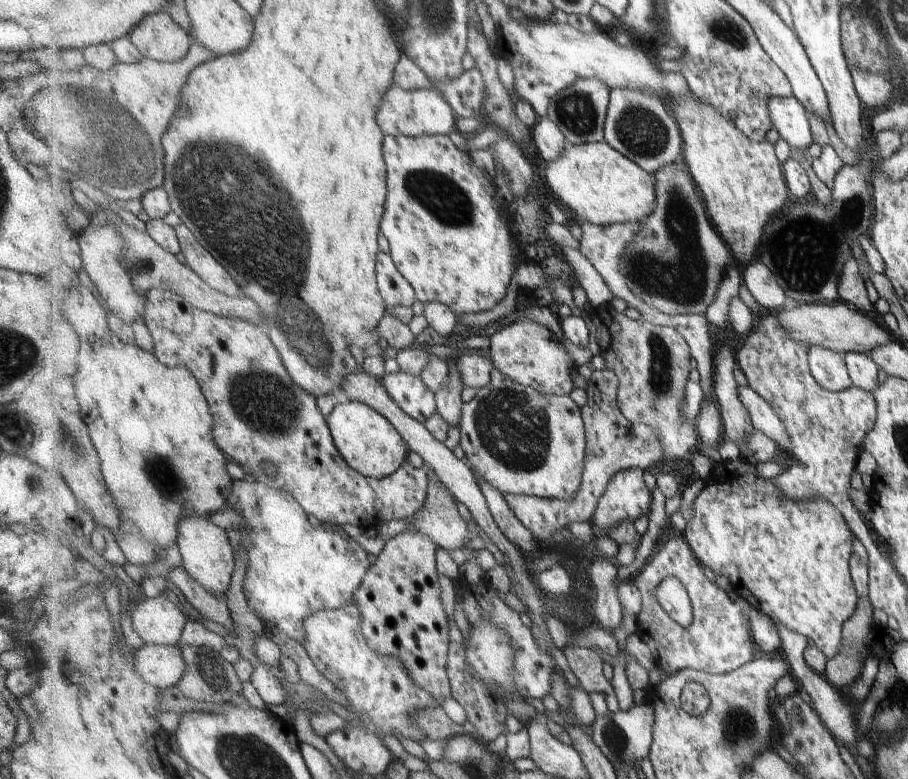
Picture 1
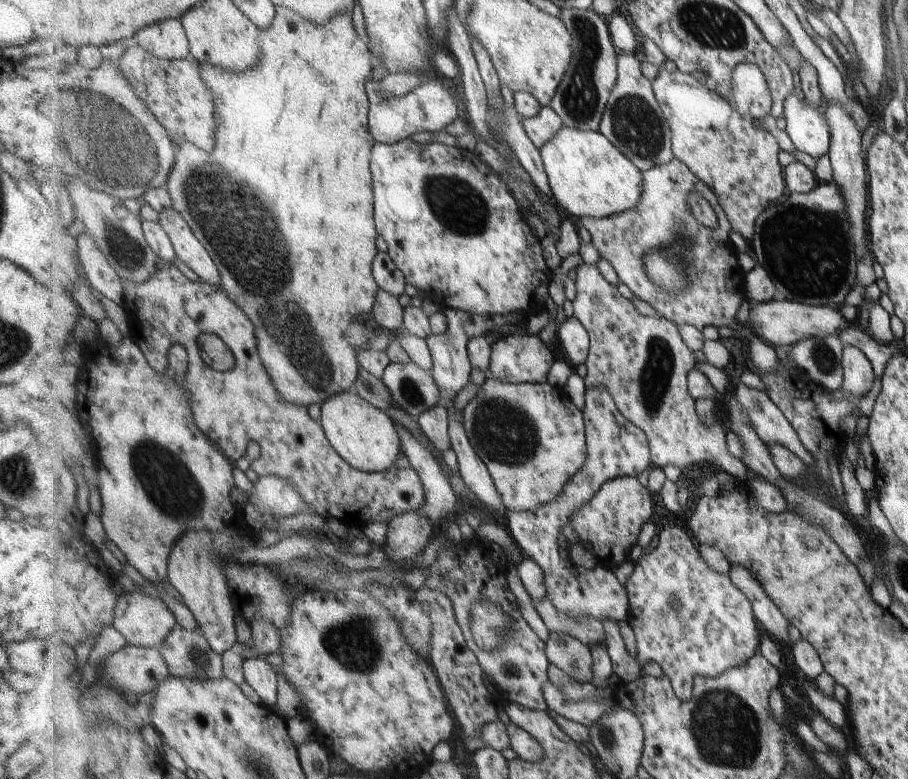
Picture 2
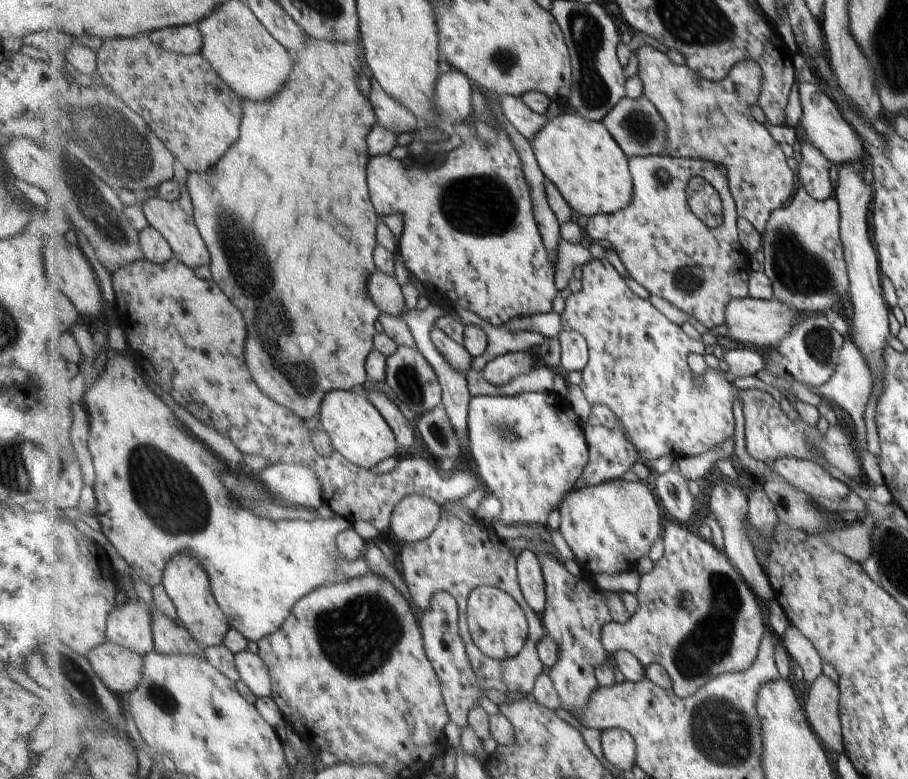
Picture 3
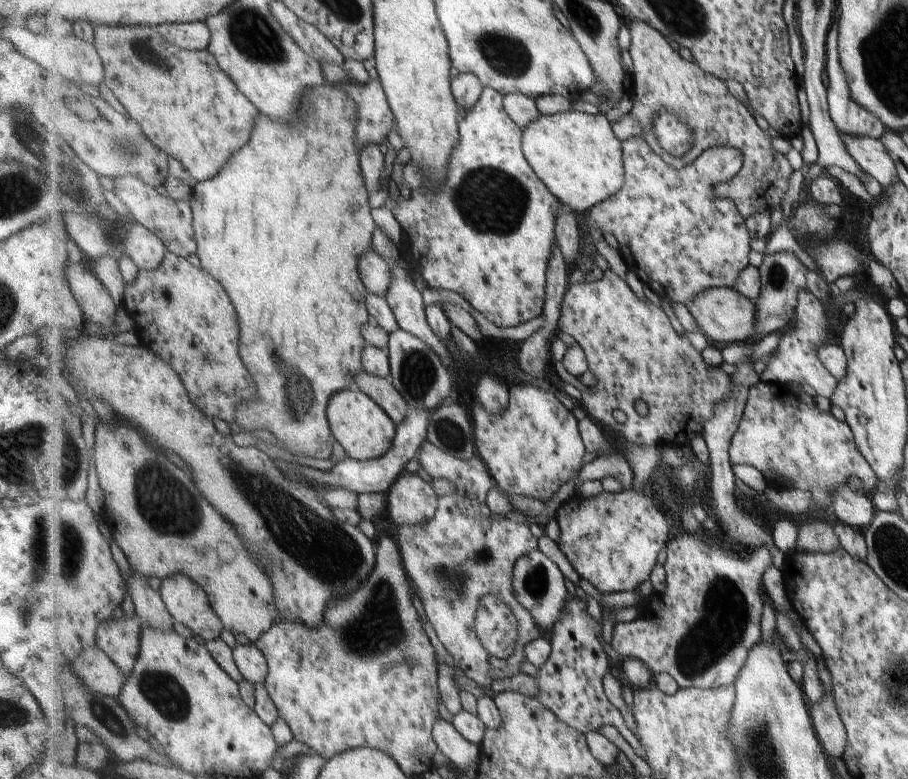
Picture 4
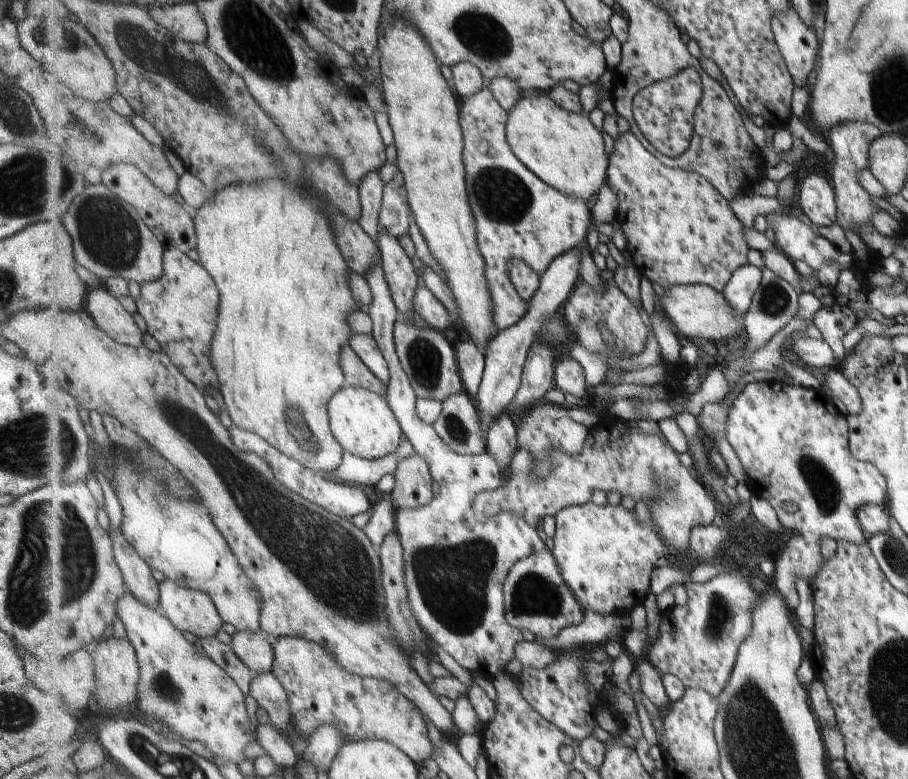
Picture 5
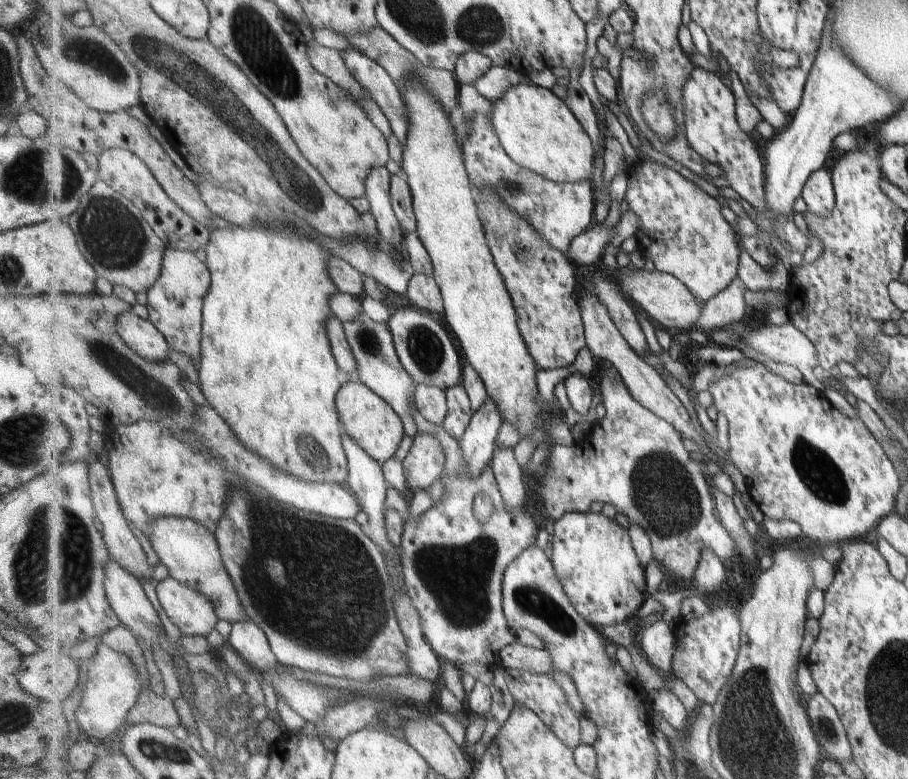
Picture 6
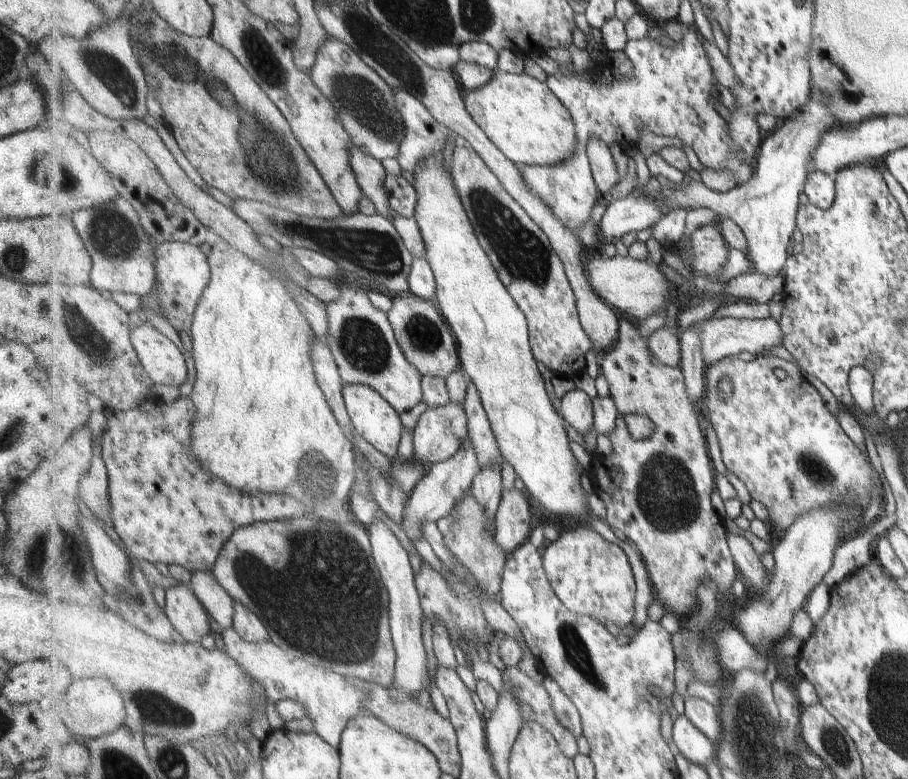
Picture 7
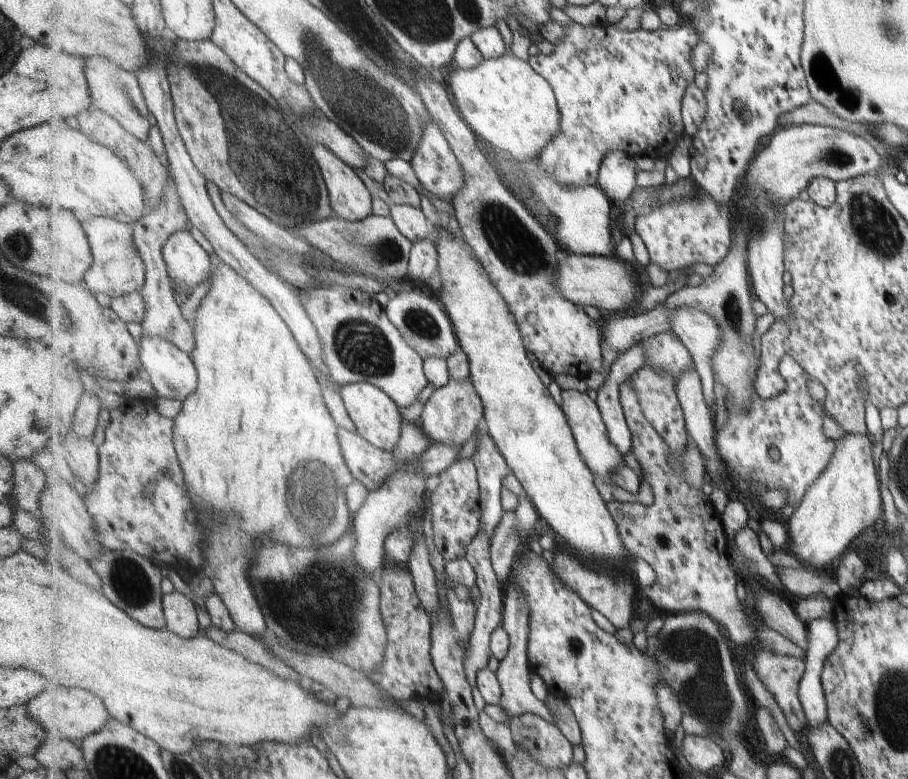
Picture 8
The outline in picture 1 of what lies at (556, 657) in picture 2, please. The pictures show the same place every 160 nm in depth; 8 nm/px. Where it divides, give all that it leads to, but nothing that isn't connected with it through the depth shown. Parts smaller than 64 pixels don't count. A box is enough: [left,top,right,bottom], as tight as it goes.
[562,646,619,713]

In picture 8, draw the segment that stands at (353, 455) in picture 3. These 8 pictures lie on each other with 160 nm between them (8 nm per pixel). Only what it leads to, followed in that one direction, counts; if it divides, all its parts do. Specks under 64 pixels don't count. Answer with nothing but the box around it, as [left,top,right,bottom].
[341,383,403,451]

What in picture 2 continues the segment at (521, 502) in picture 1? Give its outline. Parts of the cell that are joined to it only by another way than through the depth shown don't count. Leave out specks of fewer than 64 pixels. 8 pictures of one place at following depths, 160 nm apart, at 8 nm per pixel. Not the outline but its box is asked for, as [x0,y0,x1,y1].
[508,385,653,621]

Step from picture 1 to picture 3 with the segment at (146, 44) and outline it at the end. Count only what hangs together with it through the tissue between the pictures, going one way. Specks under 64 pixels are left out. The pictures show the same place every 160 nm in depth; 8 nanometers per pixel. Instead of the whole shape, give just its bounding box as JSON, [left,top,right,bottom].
[149,25,204,55]

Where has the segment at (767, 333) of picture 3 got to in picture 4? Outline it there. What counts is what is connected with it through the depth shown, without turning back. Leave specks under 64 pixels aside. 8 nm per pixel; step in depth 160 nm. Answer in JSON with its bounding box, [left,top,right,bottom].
[687,287,758,343]

